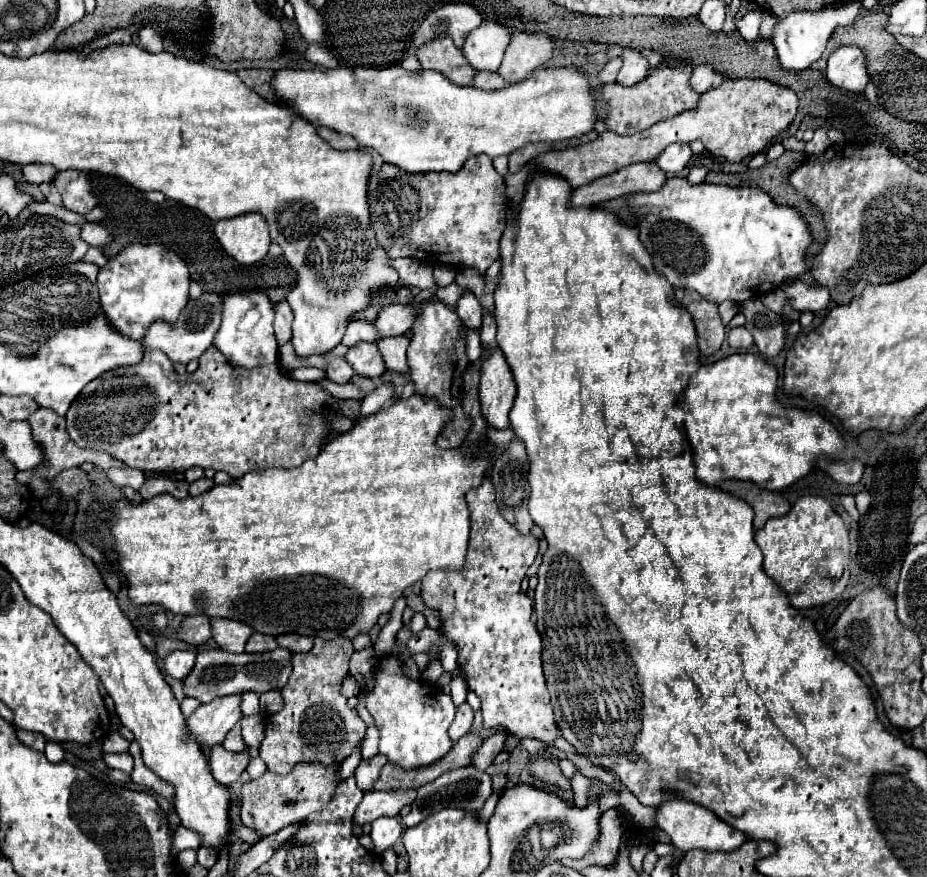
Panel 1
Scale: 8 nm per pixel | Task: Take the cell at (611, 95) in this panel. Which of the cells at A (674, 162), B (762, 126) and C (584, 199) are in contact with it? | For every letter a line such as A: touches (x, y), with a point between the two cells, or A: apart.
A: apart
B: touches (656, 122)
C: apart

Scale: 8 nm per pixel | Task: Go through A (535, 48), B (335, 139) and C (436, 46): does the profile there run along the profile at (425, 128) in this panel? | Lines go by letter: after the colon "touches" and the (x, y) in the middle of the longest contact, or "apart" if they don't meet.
A: touches (527, 77)
B: touches (341, 133)
C: touches (446, 77)

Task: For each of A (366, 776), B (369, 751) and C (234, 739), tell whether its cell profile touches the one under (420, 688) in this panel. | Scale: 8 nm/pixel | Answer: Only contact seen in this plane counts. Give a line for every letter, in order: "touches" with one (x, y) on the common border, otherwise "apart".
A: touches (383, 756)
B: touches (377, 736)
C: apart

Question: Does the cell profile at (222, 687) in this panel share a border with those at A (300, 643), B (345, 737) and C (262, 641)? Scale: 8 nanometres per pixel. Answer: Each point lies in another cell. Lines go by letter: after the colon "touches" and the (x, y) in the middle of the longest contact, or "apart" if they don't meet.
A: touches (285, 648)
B: touches (290, 672)
C: touches (259, 652)

